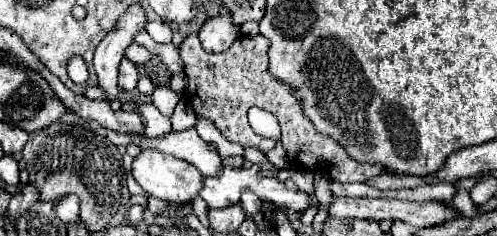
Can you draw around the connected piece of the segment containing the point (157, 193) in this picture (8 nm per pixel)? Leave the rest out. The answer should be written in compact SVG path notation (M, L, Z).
M143 149L133 159L133 177L143 187L143 191L147 191L151 197L157 197L157 199L163 199L175 205L193 201L199 195L199 191L203 189L203 175L197 171L197 167L177 157L169 157L165 153L153 151L153 149Z

